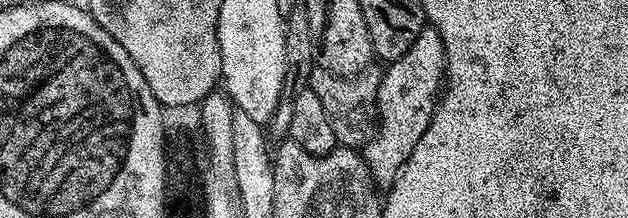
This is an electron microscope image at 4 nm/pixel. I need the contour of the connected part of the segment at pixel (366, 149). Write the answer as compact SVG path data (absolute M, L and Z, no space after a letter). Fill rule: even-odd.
M431 28L423 30L410 52L385 70L388 71L385 72L380 87L376 86L374 90L374 114L376 118L380 117L380 123L375 123L374 133L364 142L362 157L373 183L391 184L403 170L404 163L414 152L418 140L422 140L422 132L426 132L430 124L432 111L436 108L438 95L445 81L444 45L438 32Z

